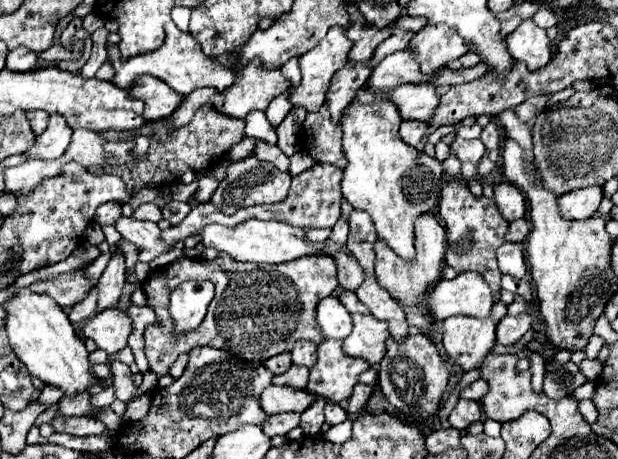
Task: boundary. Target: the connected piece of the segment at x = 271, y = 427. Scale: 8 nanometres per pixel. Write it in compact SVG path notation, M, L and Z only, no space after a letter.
M278 413L278 415L270 415L264 421L264 433L270 433L270 437L286 435L290 429L298 425L300 425L300 413Z

